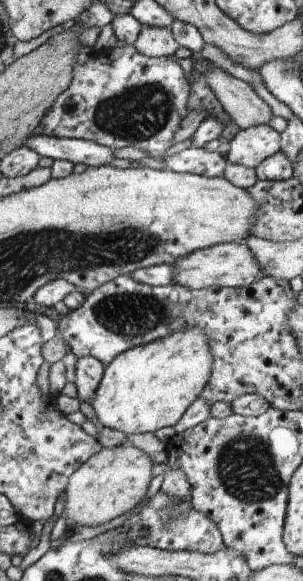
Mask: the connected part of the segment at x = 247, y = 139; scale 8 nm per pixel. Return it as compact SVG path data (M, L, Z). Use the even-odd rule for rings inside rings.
M258 125L242 129L233 141L230 141L230 150L227 154L229 162L235 165L244 165L256 168L261 165L268 157L282 151L282 133L278 133L271 125Z

